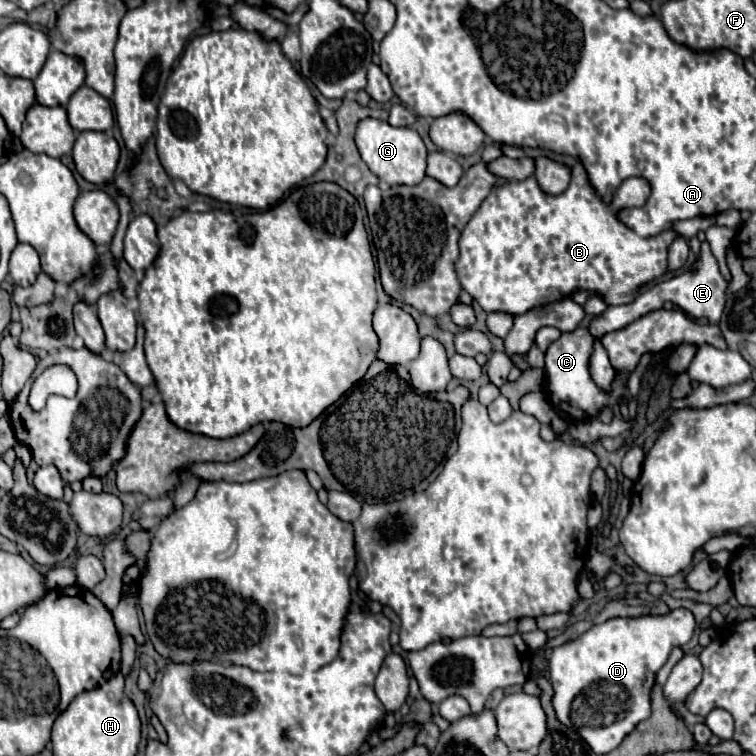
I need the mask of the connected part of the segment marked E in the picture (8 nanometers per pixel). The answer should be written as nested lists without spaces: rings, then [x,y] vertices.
[[[704,242],[704,244],[702,244],[700,260],[694,262],[692,270],[656,282],[654,286],[650,286],[648,290],[644,290],[642,294],[638,294],[636,300],[630,302],[630,304],[608,306],[608,310],[606,310],[600,318],[594,318],[594,320],[590,322],[590,332],[598,338],[598,336],[602,336],[602,334],[606,334],[606,332],[624,328],[624,326],[628,326],[630,322],[638,320],[640,316],[644,316],[644,314],[648,314],[648,312],[652,312],[652,310],[656,310],[656,308],[662,308],[662,304],[664,304],[666,300],[670,300],[670,302],[674,302],[676,306],[680,306],[680,308],[682,308],[688,316],[692,316],[692,318],[708,318],[710,324],[718,324],[718,320],[720,320],[720,316],[722,316],[722,310],[724,310],[726,286],[728,286],[728,282],[722,278],[722,274],[720,274],[720,270],[718,270],[716,258],[710,254],[708,242]]]

